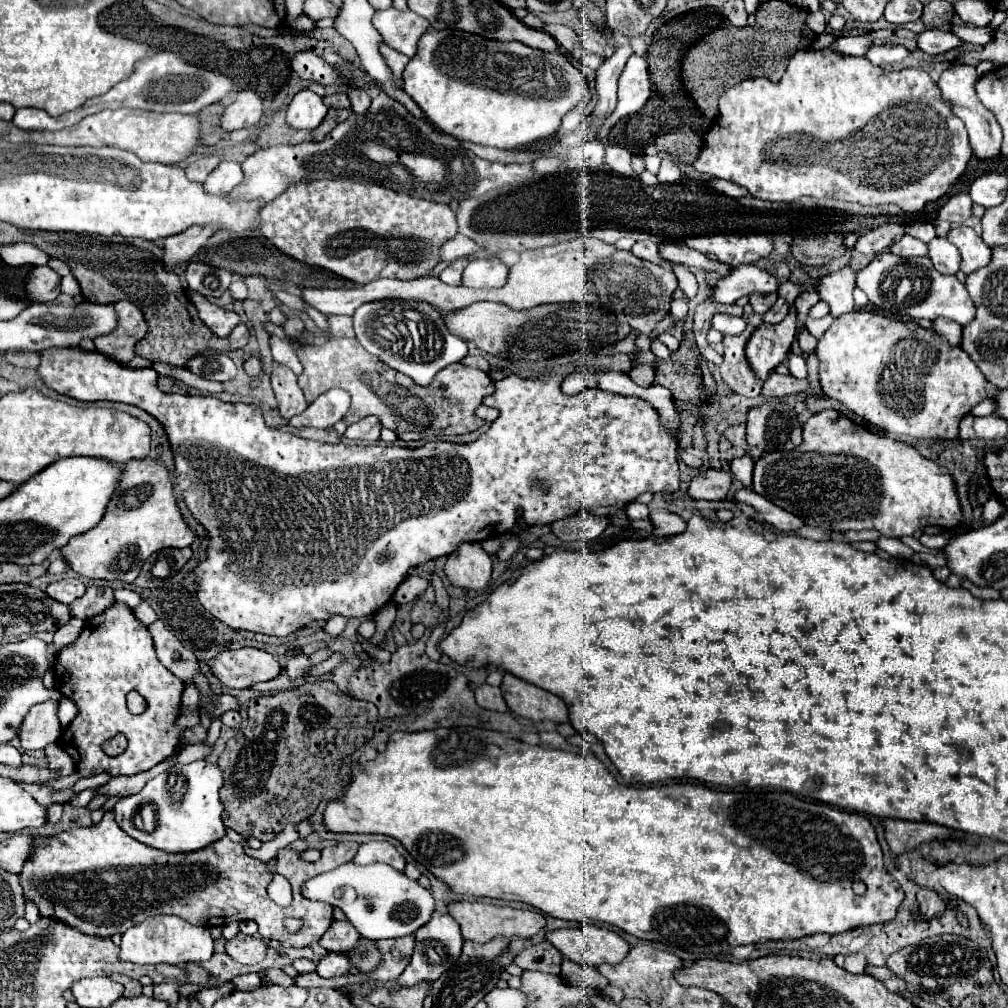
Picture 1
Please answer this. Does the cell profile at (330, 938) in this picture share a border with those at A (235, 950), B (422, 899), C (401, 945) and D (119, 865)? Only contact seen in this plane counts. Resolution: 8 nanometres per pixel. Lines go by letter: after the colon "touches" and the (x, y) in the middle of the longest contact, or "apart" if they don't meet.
A: apart
B: touches (354, 927)
C: apart
D: touches (325, 931)

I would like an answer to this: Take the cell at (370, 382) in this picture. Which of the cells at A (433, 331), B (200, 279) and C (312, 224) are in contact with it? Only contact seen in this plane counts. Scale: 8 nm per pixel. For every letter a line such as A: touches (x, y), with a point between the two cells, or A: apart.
A: touches (397, 370)
B: apart
C: apart

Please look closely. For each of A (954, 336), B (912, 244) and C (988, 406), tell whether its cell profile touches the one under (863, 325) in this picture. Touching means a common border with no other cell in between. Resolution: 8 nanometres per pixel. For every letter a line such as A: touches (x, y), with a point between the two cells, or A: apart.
A: touches (944, 337)
B: apart
C: touches (978, 403)

